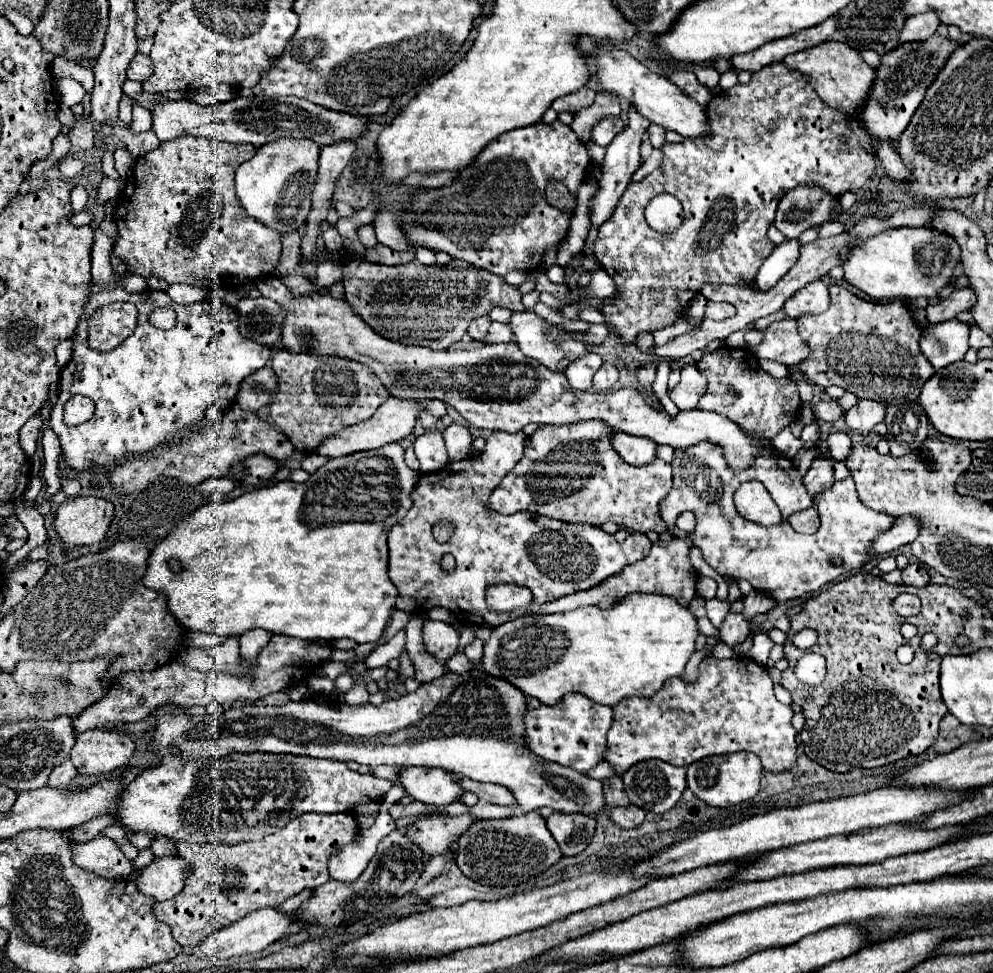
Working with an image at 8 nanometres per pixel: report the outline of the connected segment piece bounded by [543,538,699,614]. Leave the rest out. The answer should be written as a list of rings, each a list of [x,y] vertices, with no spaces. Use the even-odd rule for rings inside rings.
[[[673,538],[673,540],[657,540],[653,542],[653,548],[649,552],[649,556],[645,556],[643,560],[623,568],[621,574],[615,574],[607,580],[603,580],[601,584],[585,590],[585,592],[575,592],[569,596],[563,596],[559,600],[553,600],[549,604],[543,606],[545,614],[553,614],[553,612],[565,612],[565,610],[575,610],[581,606],[597,606],[597,608],[611,608],[613,604],[617,604],[619,600],[623,600],[629,594],[667,594],[671,598],[675,598],[681,606],[687,606],[693,596],[695,596],[695,584],[697,584],[697,570],[691,566],[689,562],[689,544],[685,544],[685,540]]]

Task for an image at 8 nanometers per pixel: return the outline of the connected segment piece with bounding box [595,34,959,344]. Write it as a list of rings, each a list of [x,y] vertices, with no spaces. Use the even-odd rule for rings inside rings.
[[[931,36],[925,42],[901,44],[899,48],[881,56],[881,68],[869,100],[861,112],[861,120],[849,120],[839,110],[829,108],[817,92],[809,86],[809,80],[783,62],[771,64],[761,72],[755,72],[749,84],[737,84],[731,90],[719,92],[707,106],[713,134],[695,140],[683,140],[681,144],[663,144],[663,162],[657,170],[645,176],[641,182],[631,182],[623,192],[615,214],[599,228],[595,242],[595,256],[601,268],[613,278],[617,292],[609,300],[601,302],[601,314],[609,332],[617,336],[619,344],[635,344],[643,332],[655,332],[665,326],[673,326],[687,318],[691,300],[701,292],[703,284],[731,284],[751,286],[759,264],[773,252],[775,244],[767,236],[767,228],[773,224],[775,210],[783,192],[803,184],[819,184],[827,194],[839,198],[845,192],[859,192],[871,178],[877,158],[871,146],[869,134],[895,140],[907,128],[911,116],[921,104],[927,86],[935,80],[951,52],[959,44]],[[657,194],[673,194],[683,206],[683,224],[671,232],[661,234],[649,228],[643,210],[647,202]]]

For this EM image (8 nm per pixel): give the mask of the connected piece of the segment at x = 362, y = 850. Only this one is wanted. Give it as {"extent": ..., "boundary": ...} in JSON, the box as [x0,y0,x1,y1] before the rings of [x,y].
{"extent":[329,806,395,882],"boundary":[[[381,806],[381,812],[375,824],[367,830],[359,830],[355,840],[343,846],[329,860],[329,876],[337,882],[355,882],[361,872],[367,868],[369,860],[375,856],[377,844],[395,830],[395,822],[391,820],[387,806]]]}

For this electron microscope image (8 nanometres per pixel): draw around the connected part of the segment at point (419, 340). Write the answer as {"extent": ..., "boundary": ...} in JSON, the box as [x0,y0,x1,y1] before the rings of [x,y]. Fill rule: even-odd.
{"extent":[343,260,523,348],"boundary":[[[351,260],[343,266],[343,284],[345,300],[353,306],[355,314],[383,338],[403,344],[425,344],[429,348],[449,348],[459,342],[469,322],[489,314],[495,306],[513,312],[523,308],[519,288],[509,286],[501,276],[483,268],[479,272],[463,272],[461,260],[453,260],[447,266],[423,266],[417,260],[401,266]]]}

